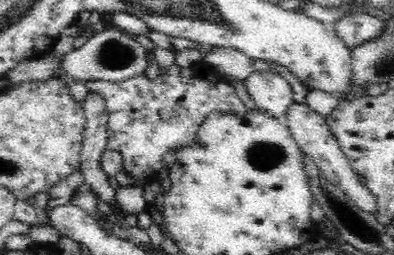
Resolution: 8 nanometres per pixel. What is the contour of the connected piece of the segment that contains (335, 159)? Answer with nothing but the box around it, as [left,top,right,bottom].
[284,102,377,214]

